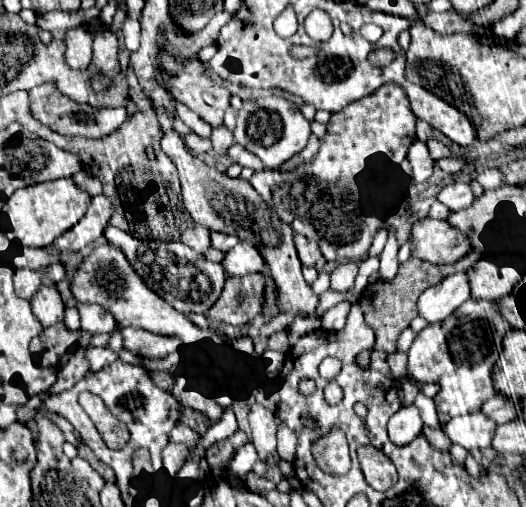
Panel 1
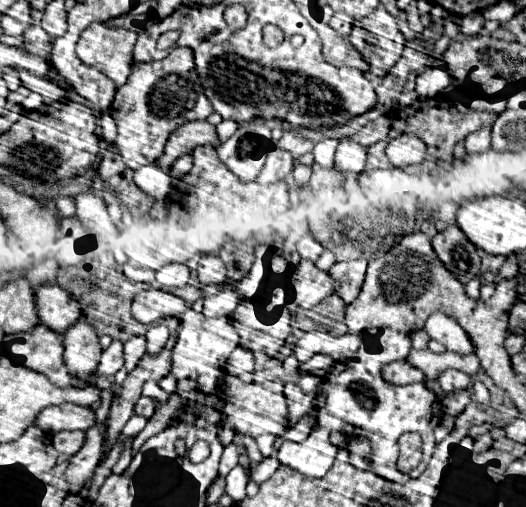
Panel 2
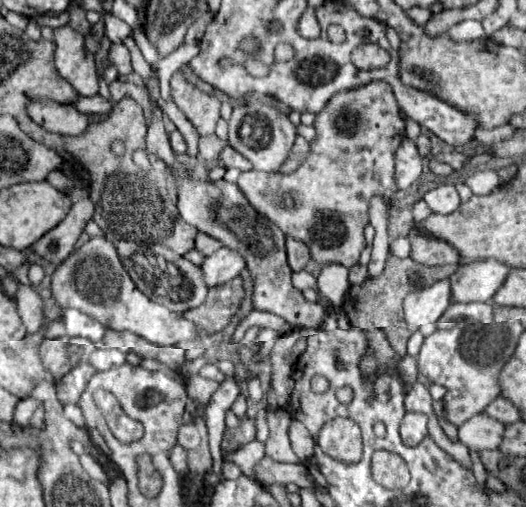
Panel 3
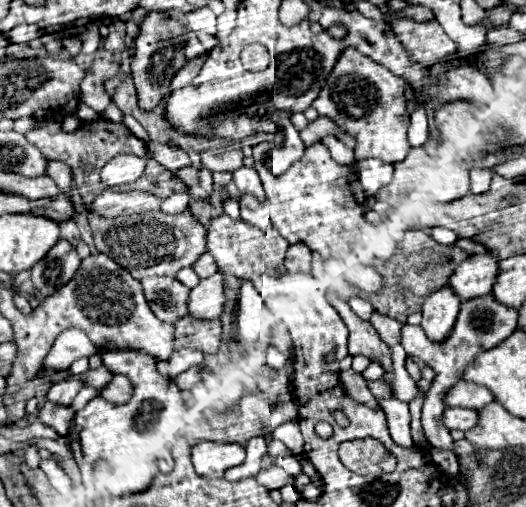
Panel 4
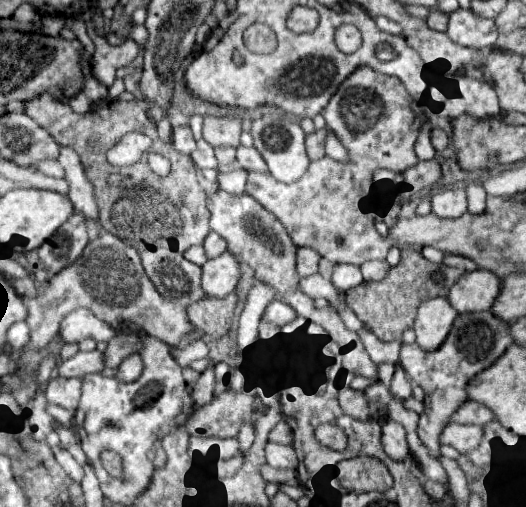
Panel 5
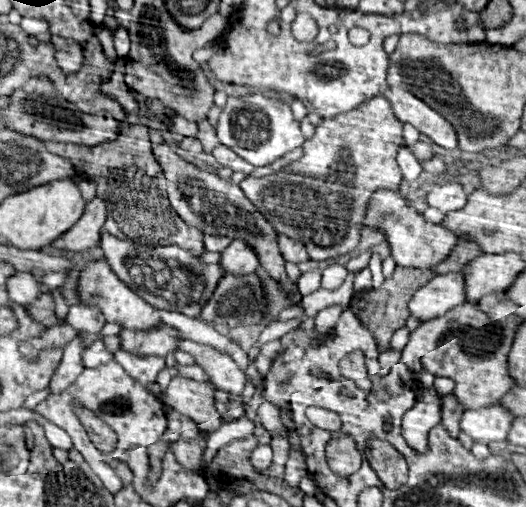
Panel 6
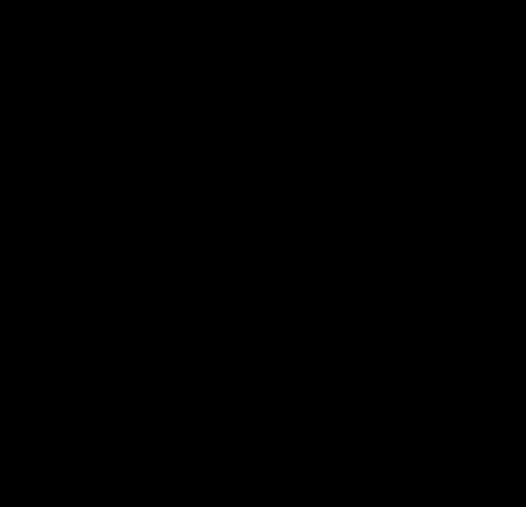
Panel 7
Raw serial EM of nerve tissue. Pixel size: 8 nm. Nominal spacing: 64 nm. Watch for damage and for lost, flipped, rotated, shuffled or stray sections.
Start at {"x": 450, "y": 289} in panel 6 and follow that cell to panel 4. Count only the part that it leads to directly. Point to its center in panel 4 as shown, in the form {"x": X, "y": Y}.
{"x": 440, "y": 313}

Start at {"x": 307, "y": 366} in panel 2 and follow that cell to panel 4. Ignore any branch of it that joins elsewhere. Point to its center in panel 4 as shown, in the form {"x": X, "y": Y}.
{"x": 186, "y": 381}

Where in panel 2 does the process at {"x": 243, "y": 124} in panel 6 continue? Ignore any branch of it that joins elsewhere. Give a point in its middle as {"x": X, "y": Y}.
{"x": 243, "y": 153}

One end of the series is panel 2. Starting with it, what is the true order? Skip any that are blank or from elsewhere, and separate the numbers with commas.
2, 4, 5, 3, 1, 6

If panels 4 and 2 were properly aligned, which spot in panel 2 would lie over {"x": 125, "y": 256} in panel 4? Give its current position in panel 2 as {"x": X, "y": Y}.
{"x": 385, "y": 237}

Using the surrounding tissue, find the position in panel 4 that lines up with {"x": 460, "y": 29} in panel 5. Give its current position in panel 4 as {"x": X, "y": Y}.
{"x": 452, "y": 22}

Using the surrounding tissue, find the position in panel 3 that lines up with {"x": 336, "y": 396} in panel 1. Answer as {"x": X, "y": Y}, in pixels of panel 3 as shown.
{"x": 349, "y": 395}

